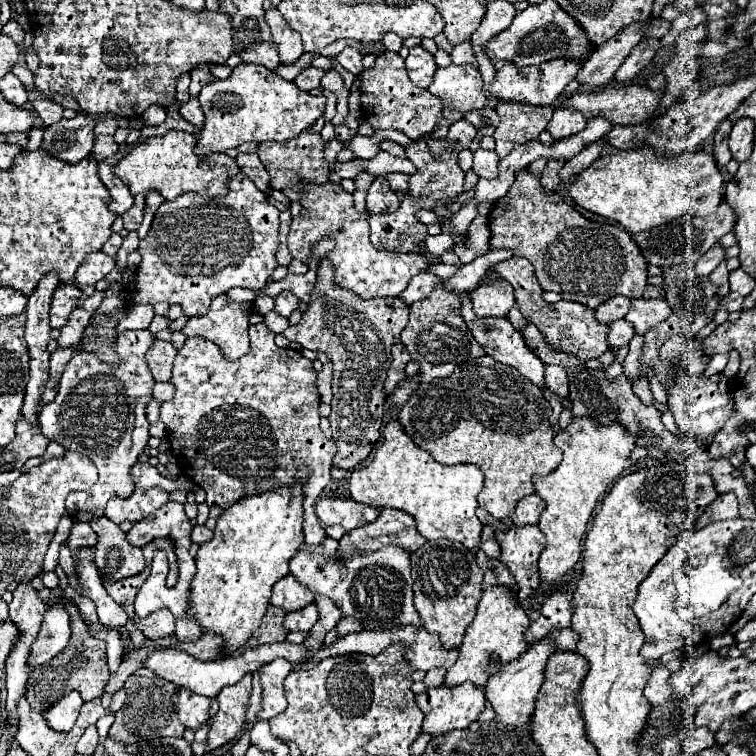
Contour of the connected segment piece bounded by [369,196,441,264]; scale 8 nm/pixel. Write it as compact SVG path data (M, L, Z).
M405 196L397 212L389 216L373 214L369 218L371 242L375 244L375 248L381 248L381 250L423 254L427 260L431 260L431 264L439 264L441 258L431 256L425 246L425 236L427 236L425 224L421 224L415 218L417 210L421 210L423 206L435 206L435 204L437 202L431 198L415 200L413 196Z

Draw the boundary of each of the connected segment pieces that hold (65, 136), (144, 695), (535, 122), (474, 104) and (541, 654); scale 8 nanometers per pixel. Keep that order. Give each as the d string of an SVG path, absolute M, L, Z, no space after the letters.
M77 114L75 118L59 120L57 124L45 128L41 148L51 156L75 164L87 158L95 144L95 120L87 114Z
M129 676L125 682L127 700L121 710L115 712L115 722L109 728L109 738L119 742L143 742L163 736L183 736L185 726L177 718L177 690L175 684L157 678Z
M497 104L495 106L501 122L493 134L499 158L507 156L515 146L535 140L551 120L553 108L537 108L527 104Z
M451 64L447 68L437 68L429 92L441 98L445 110L443 120L435 126L433 134L429 136L435 140L443 140L453 122L465 118L467 112L483 108L487 100L483 94L483 80L479 70L475 70L469 64Z
M541 640L533 644L525 654L521 654L519 660L509 662L507 666L503 666L499 672L495 672L489 678L489 682L485 684L485 698L495 710L495 722L503 726L513 726L513 728L525 726L531 722L535 696L543 684L543 670L551 654L553 654L551 640Z

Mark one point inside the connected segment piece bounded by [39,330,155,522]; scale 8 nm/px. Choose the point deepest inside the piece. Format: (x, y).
(106, 404)

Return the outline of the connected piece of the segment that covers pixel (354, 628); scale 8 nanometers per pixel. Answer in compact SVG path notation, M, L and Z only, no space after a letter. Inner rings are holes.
M343 618L343 620L337 624L339 638L341 638L341 636L347 636L349 632L359 632L359 630L363 630L363 624L361 624L357 618Z

